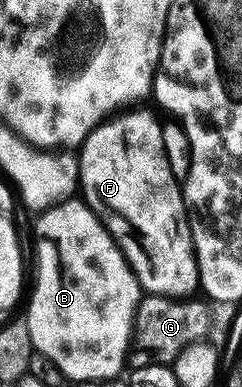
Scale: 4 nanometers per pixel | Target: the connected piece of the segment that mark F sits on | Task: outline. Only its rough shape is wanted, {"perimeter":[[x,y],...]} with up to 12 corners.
{"perimeter":[[125,108],[79,146],[78,189],[141,290],[200,289],[162,121]]}

